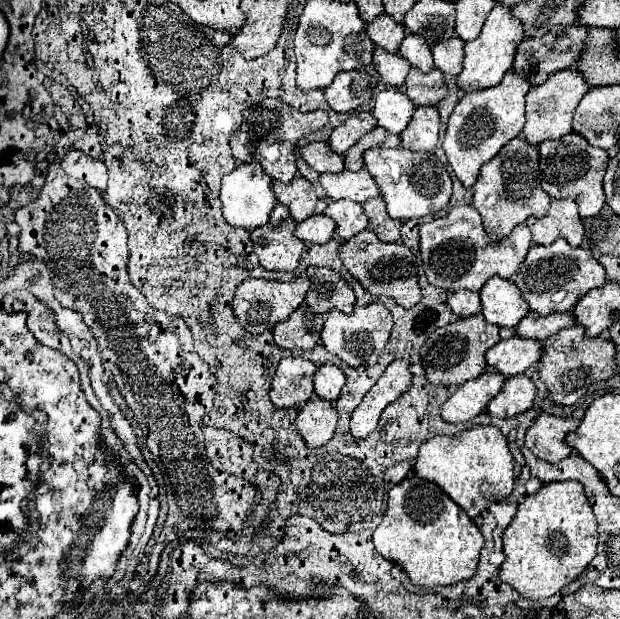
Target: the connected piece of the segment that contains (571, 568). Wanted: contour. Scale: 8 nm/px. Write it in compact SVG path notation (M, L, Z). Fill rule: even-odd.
M555 481L543 485L539 493L527 495L517 505L517 515L503 533L503 553L505 553L505 561L499 569L499 577L523 597L535 601L547 599L559 593L571 581L575 581L597 555L597 521L583 493L583 485L575 481Z

